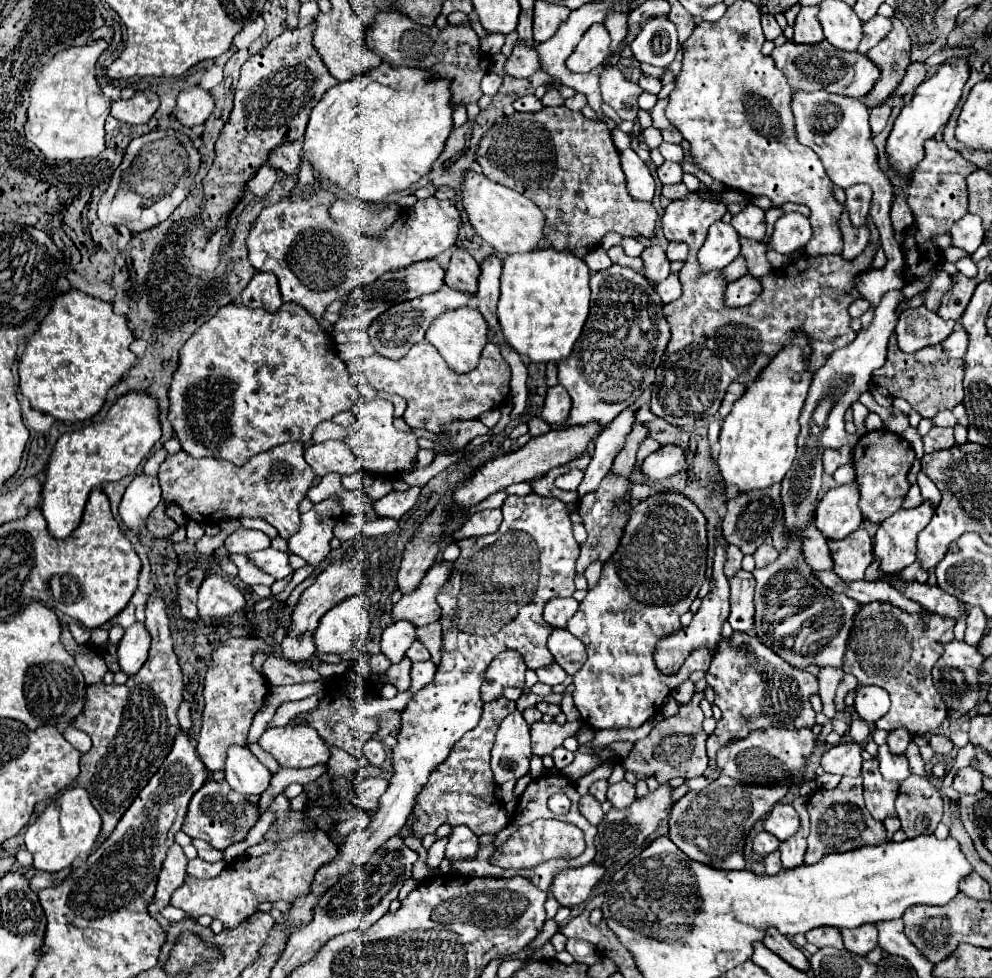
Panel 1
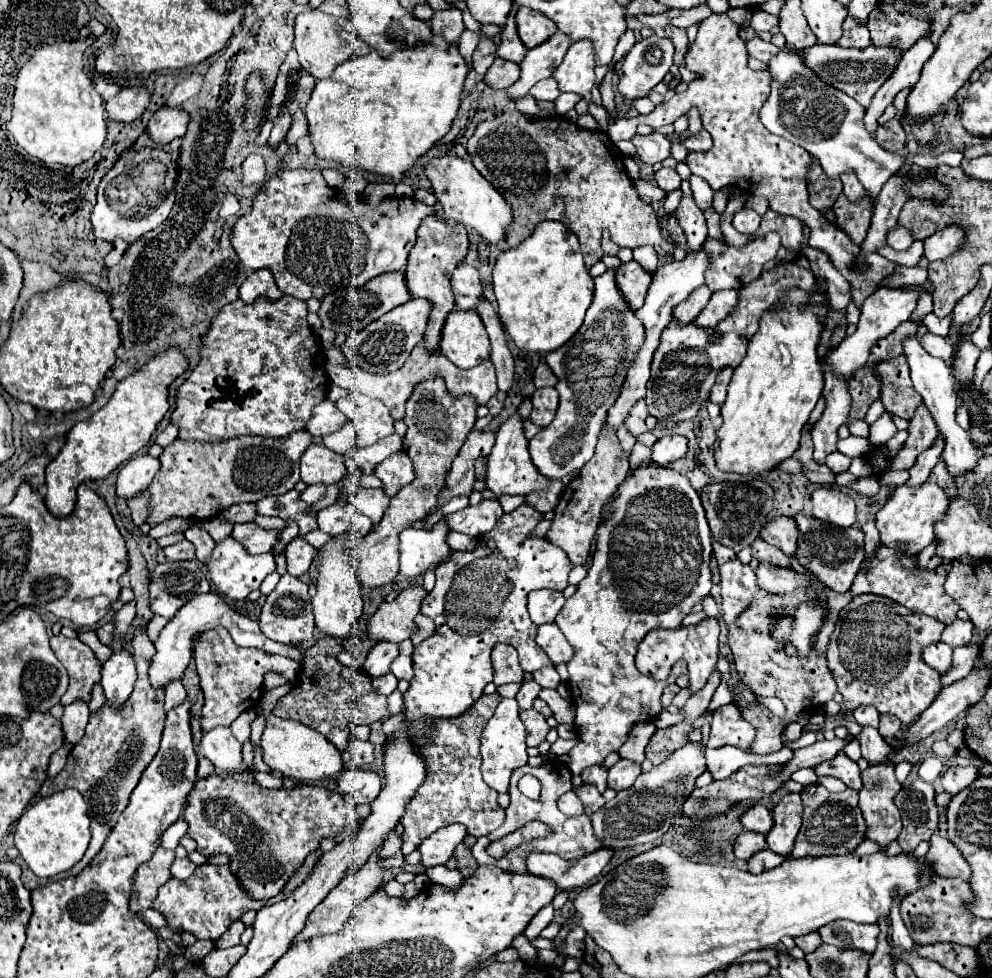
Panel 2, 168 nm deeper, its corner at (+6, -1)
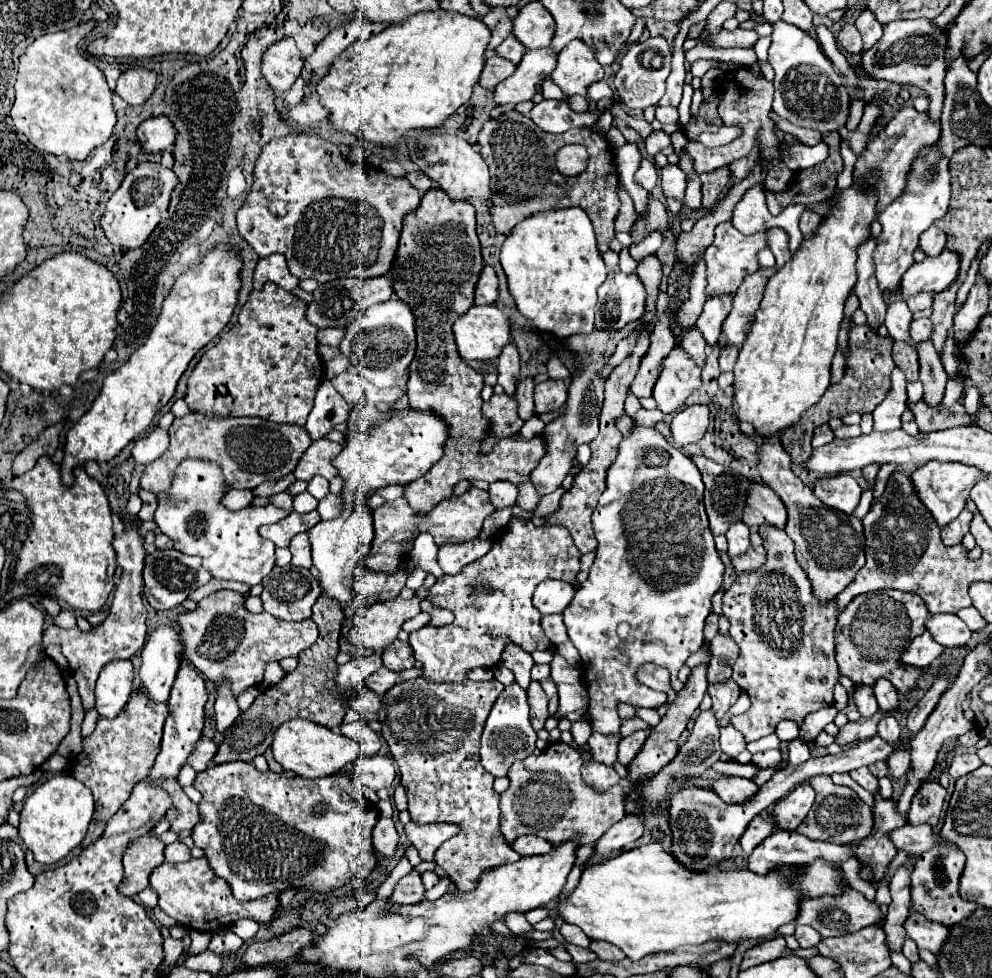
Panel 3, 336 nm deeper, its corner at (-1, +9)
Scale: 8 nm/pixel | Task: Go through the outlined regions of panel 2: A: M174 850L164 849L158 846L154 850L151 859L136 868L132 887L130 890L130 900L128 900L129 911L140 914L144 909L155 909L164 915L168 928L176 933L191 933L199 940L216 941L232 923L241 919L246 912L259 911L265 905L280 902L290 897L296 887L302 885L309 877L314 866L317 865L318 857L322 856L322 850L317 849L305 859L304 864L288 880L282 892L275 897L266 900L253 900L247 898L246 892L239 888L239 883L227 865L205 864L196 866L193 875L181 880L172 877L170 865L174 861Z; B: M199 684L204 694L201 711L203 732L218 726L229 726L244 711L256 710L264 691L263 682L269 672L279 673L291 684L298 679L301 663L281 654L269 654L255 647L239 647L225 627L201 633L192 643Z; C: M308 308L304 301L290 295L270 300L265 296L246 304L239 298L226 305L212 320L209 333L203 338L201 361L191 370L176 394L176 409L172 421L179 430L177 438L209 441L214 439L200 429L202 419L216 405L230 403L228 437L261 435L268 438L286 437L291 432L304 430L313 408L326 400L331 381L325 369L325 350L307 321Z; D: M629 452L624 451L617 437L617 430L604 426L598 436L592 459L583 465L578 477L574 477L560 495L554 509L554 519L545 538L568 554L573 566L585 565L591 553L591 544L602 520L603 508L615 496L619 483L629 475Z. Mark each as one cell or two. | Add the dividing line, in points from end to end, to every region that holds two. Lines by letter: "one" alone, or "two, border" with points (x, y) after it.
A: two, border (171, 876), (157, 890), (150, 903), (151, 907)
B: one
C: one
D: one

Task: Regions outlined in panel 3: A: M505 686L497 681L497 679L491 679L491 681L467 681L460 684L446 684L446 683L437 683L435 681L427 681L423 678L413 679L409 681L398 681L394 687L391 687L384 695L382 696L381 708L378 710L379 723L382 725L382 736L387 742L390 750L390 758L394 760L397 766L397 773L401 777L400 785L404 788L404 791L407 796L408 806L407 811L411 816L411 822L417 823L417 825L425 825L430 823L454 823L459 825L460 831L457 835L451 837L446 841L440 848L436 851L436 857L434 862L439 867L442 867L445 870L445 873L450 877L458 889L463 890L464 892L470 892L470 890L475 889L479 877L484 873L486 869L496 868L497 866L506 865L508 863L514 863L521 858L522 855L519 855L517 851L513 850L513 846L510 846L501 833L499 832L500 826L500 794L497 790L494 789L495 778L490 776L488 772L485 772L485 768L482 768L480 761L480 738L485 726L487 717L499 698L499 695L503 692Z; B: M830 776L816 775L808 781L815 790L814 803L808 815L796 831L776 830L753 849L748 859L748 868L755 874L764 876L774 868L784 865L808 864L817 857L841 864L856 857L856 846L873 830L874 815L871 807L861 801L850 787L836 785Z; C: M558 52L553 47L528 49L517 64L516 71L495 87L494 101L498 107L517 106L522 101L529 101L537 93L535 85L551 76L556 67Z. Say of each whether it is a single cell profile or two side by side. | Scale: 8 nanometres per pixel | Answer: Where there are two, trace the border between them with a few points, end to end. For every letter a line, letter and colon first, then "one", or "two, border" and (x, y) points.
A: one
B: two, border (796, 832), (814, 840), (823, 840), (835, 844), (856, 843)
C: one

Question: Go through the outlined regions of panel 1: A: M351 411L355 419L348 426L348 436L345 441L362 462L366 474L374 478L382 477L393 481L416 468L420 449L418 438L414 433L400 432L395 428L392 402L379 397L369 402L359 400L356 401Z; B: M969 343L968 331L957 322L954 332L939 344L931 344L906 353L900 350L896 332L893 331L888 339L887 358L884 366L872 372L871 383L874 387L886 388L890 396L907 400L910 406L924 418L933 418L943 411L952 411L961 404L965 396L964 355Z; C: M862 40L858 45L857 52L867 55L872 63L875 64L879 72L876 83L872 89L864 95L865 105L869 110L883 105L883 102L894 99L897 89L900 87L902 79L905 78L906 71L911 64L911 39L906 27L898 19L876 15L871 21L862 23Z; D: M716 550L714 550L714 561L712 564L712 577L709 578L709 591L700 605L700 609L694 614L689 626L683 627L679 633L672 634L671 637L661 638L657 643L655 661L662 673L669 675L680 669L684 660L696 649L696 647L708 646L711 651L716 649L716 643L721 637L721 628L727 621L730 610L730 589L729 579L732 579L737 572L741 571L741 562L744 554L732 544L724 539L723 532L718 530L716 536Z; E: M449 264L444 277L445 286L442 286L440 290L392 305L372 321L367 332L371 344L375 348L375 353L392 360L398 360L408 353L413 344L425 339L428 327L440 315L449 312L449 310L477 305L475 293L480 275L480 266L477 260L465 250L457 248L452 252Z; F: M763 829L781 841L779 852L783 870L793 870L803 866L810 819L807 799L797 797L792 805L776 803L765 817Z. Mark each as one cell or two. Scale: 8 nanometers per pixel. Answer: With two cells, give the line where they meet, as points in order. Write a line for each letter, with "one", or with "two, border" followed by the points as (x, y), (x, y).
A: one
B: two, border (942, 343), (943, 351), (946, 354), (953, 358), (962, 359)
C: two, border (891, 19), (892, 27), (890, 32), (876, 43), (867, 54)
D: two, border (729, 545), (726, 548), (723, 566), (723, 574), (728, 579)
E: two, border (445, 285), (455, 286), (474, 293)
F: two, border (791, 805), (799, 815), (799, 827), (794, 835), (781, 842)

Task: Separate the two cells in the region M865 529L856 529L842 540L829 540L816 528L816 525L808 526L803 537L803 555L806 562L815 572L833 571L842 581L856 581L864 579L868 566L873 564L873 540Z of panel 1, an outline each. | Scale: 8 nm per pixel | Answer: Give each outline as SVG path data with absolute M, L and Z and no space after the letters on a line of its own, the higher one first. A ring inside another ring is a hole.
M808 526L803 537L803 555L815 572L833 571L834 560L829 547L829 539L816 528Z
M856 529L842 540L829 540L834 560L833 573L842 581L864 579L868 566L873 564L873 540L865 529Z

